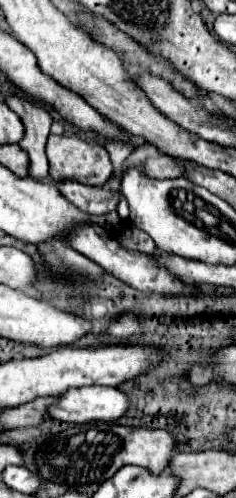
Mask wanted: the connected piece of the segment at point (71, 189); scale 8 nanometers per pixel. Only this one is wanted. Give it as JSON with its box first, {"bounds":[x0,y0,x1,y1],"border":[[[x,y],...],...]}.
{"bounds":[57,182,119,216],"border":[[[59,182],[57,190],[61,190],[61,194],[79,210],[95,216],[113,212],[117,210],[117,204],[119,204],[119,194],[111,192],[105,186],[93,188],[79,182]]]}

